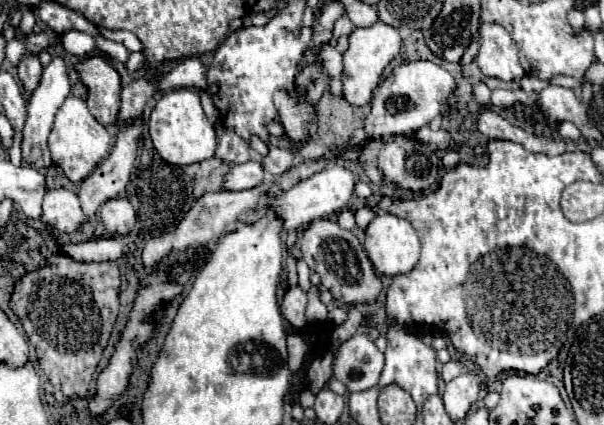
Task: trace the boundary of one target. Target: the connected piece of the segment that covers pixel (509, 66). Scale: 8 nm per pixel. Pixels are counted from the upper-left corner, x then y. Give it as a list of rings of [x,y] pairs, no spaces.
[[[481,24],[479,26],[481,48],[477,56],[477,66],[485,76],[501,80],[519,80],[525,76],[525,70],[519,64],[517,48],[507,30],[499,24]]]

